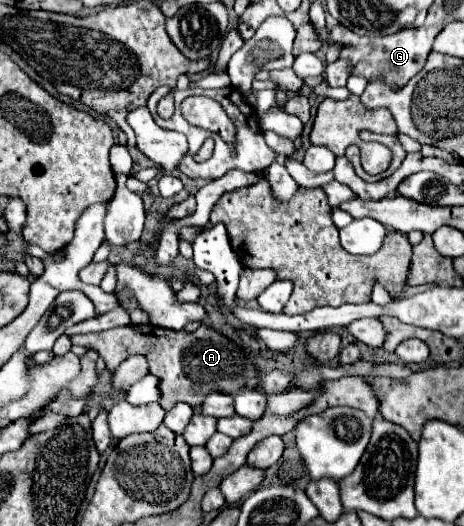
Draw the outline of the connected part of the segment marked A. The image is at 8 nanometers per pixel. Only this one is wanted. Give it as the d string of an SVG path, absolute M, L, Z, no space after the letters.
M153 324L143 326L123 326L121 330L109 332L95 332L95 334L81 334L71 336L73 344L91 346L99 352L99 356L109 364L117 366L131 354L143 354L149 362L149 372L161 378L161 392L163 400L159 402L165 410L169 410L175 402L187 402L191 406L201 406L209 392L225 392L237 394L249 378L257 376L257 368L251 364L249 354L233 344L223 334L201 326L193 334L183 330L173 332L167 328L159 328Z

